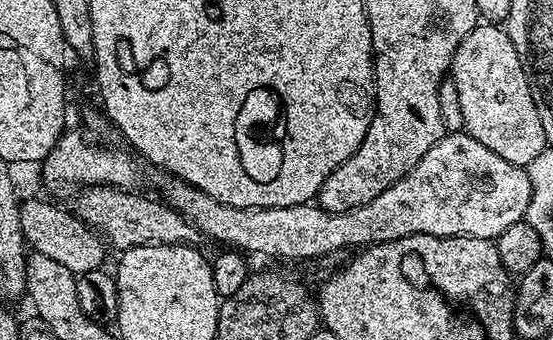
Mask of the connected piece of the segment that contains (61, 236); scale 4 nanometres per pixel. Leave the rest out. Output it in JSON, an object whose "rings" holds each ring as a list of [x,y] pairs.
{"rings":[[[40,198],[21,201],[20,219],[22,220],[22,236],[25,243],[35,253],[50,256],[50,260],[70,268],[74,275],[85,274],[91,270],[99,270],[105,265],[104,250],[106,243],[96,231],[91,230],[71,209],[55,206],[52,202],[43,202]]]}

